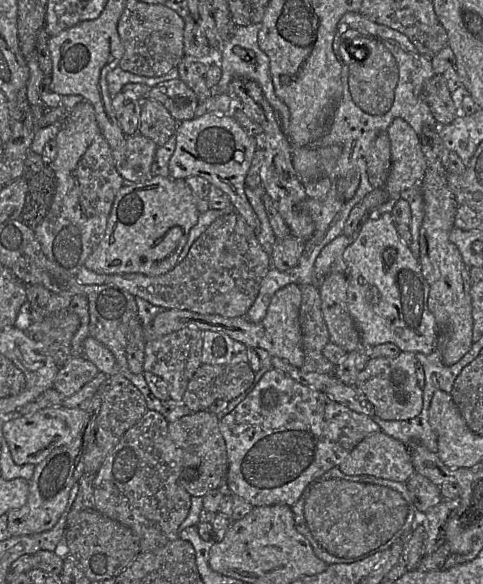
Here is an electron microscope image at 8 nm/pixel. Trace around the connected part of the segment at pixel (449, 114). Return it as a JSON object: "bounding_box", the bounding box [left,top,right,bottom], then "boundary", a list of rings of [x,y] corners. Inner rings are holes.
{"bounding_box":[423,74,459,125],"boundary":[[[434,74],[423,86],[423,98],[427,102],[435,121],[448,125],[459,114],[446,81],[442,75]]]}

